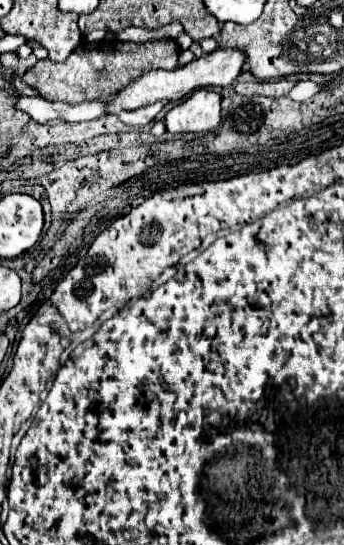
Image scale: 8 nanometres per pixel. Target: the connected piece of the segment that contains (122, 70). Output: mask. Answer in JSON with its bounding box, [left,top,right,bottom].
[22,40,178,104]

